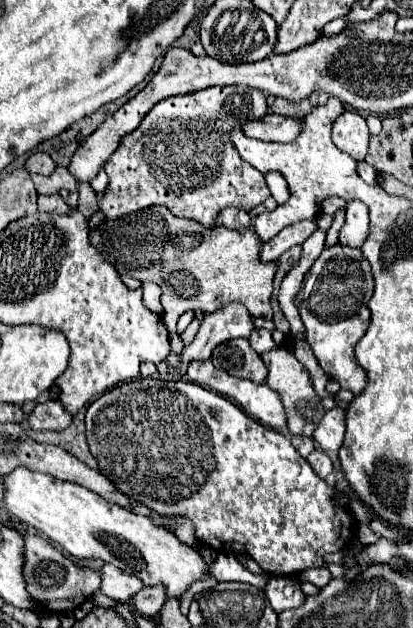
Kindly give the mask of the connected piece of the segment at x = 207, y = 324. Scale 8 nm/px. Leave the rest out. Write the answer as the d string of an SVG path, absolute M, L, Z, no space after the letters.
M240 303L226 305L224 309L218 309L210 315L206 315L202 319L200 331L194 337L192 345L184 347L180 353L172 351L166 357L166 365L170 367L170 375L182 377L186 373L186 367L190 361L210 359L216 345L220 345L228 339L248 337L252 329L254 329L252 317L246 311L246 307Z

